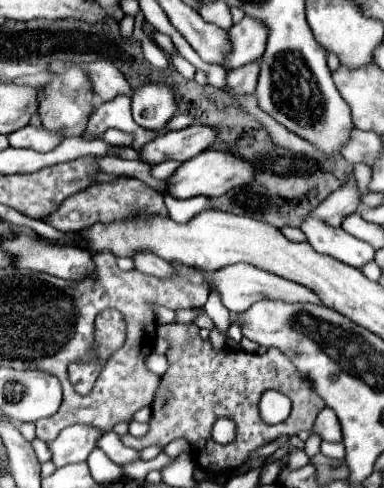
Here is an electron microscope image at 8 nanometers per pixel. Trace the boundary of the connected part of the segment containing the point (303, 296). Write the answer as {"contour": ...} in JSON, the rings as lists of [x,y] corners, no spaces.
{"contour":[[[233,264],[233,266],[225,266],[221,270],[213,270],[213,272],[203,272],[205,276],[205,282],[209,286],[209,292],[217,292],[223,306],[233,312],[233,314],[239,314],[239,312],[245,312],[249,306],[253,306],[255,302],[263,300],[263,298],[271,298],[271,300],[285,300],[285,302],[311,302],[311,304],[321,304],[321,300],[317,298],[315,292],[311,292],[309,288],[297,284],[297,282],[291,282],[291,280],[285,280],[281,276],[275,276],[275,274],[269,274],[265,270],[259,270],[255,266],[249,266],[249,264]]]}

